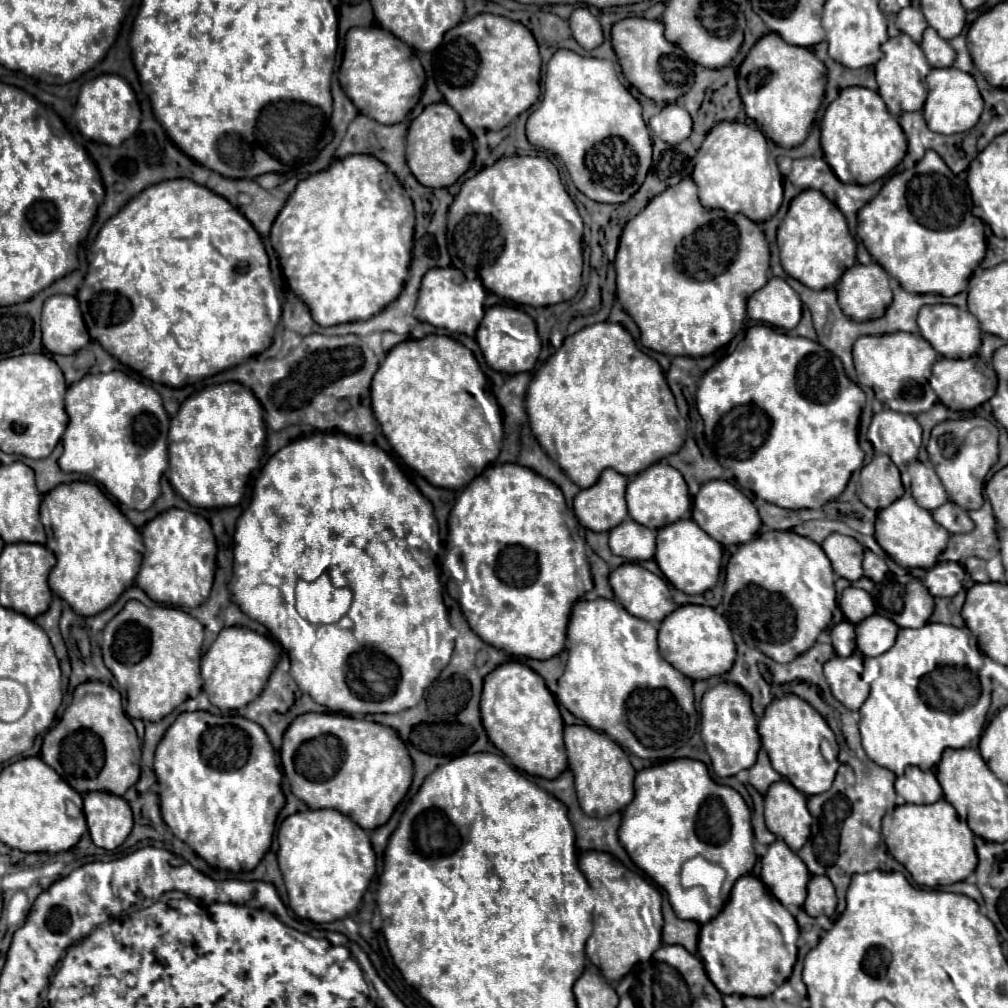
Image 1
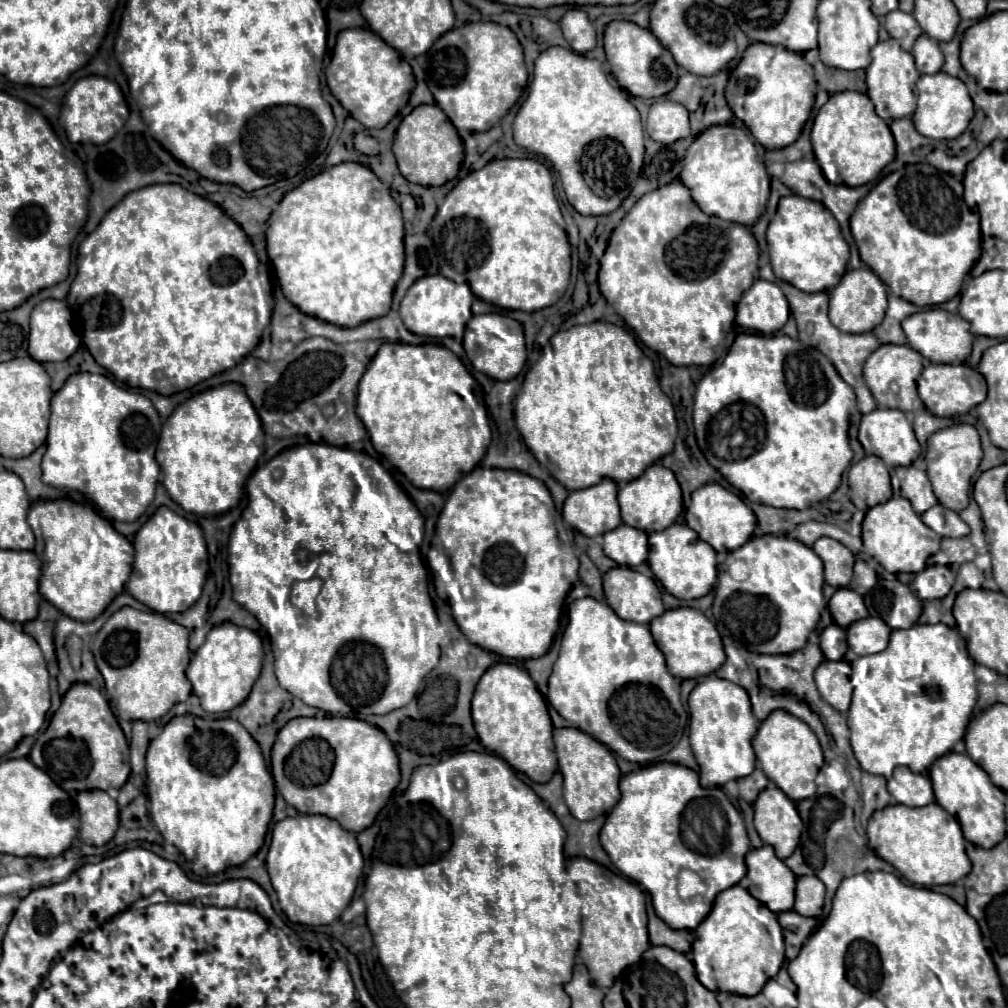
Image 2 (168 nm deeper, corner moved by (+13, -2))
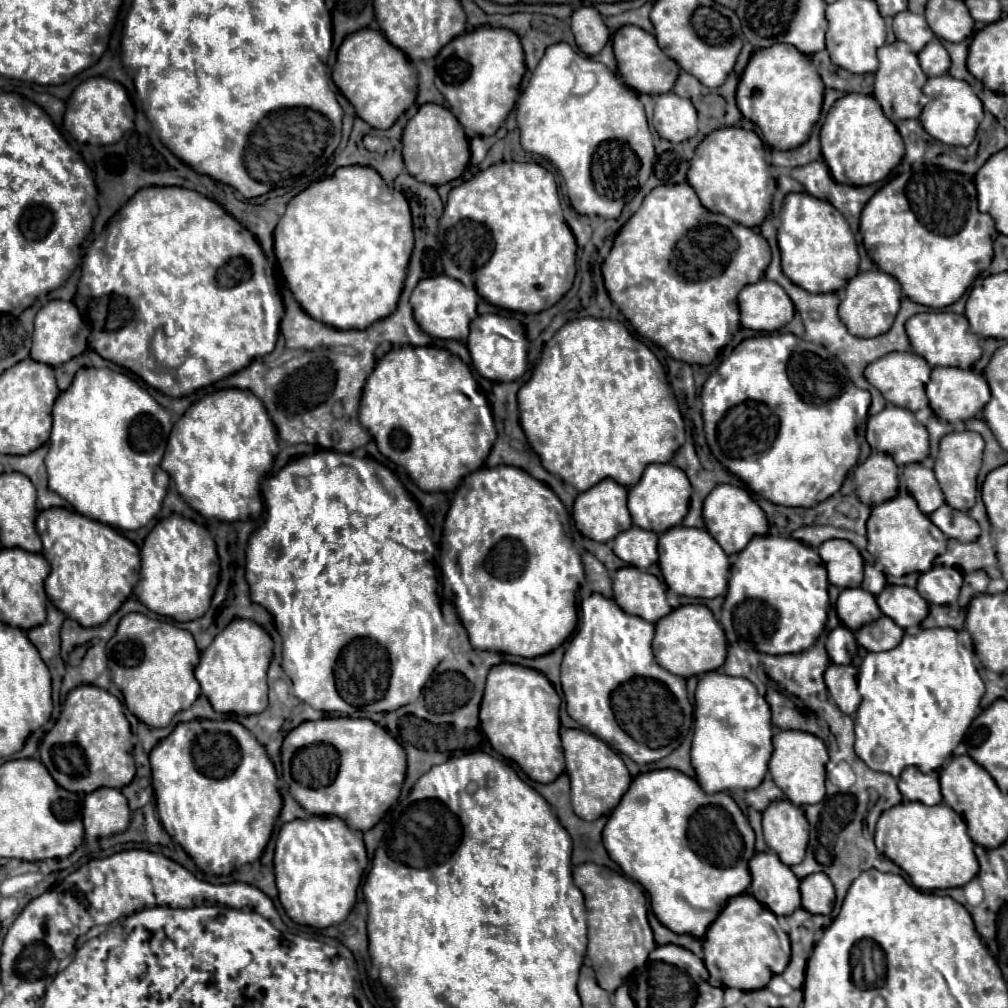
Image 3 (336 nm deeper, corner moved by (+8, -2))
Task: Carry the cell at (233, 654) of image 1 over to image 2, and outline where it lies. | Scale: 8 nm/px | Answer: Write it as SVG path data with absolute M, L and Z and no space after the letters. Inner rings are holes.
M224 622L208 632L206 642L194 652L186 676L192 682L194 694L200 698L200 704L206 712L228 712L248 698L254 682L260 676L262 660L264 650L260 636L248 628Z

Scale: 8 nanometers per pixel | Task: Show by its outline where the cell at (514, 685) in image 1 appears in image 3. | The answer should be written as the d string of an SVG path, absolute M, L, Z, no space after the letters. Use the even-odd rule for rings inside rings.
M497 664L491 668L487 676L485 696L481 700L481 728L487 734L495 752L499 752L507 760L517 762L519 768L531 780L549 784L565 770L565 758L563 758L563 748L559 740L559 704L561 700L555 688L541 672L519 666L519 664Z

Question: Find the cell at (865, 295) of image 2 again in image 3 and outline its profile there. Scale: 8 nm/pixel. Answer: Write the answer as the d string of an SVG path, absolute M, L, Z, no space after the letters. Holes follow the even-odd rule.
M881 270L859 272L853 280L849 280L849 284L843 290L843 300L839 304L841 322L849 328L849 332L853 332L853 336L873 338L885 334L891 328L895 314L899 312L899 298L901 298L901 288L893 276Z

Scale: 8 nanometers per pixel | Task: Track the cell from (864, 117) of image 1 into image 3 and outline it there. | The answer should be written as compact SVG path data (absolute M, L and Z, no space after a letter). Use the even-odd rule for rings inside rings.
M845 94L825 116L821 126L821 152L831 176L839 184L867 186L883 180L901 162L905 148L897 128L881 112L881 106L873 96Z

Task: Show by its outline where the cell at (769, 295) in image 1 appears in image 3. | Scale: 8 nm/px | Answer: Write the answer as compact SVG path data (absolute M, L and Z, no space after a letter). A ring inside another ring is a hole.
M767 278L745 286L739 292L741 326L757 332L775 332L785 328L795 314L787 292Z

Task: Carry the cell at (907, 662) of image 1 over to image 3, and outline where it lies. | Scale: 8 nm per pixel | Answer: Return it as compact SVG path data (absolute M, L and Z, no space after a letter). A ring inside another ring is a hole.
M927 628L917 634L905 634L901 644L893 650L869 652L863 664L855 666L857 676L859 673L857 692L861 694L861 704L855 714L855 726L865 730L863 734L855 736L855 752L871 770L899 778L899 774L907 766L917 766L921 772L933 772L943 766L953 748L964 740L973 718L981 712L979 702L985 694L985 684L975 668L973 653L972 647L961 644L953 628ZM903 700L905 704L909 700L909 710L905 708L905 716L895 716L897 708L903 706ZM883 718L887 722L887 728L885 732L879 732L879 722L883 722Z

